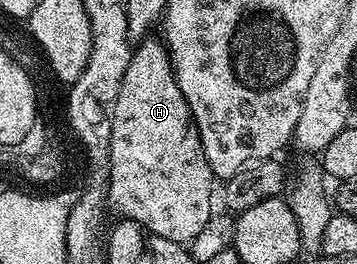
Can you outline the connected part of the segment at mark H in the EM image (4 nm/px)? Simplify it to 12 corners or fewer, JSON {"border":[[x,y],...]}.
{"border":[[159,40],[110,109],[107,200],[191,243],[212,169]]}

